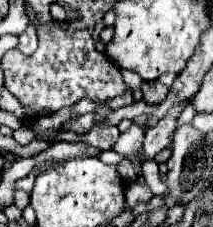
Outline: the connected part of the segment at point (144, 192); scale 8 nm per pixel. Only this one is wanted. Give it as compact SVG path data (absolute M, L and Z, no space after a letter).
M131 183L126 189L125 197L130 208L133 208L139 201L147 203L153 197L153 194L146 184Z

